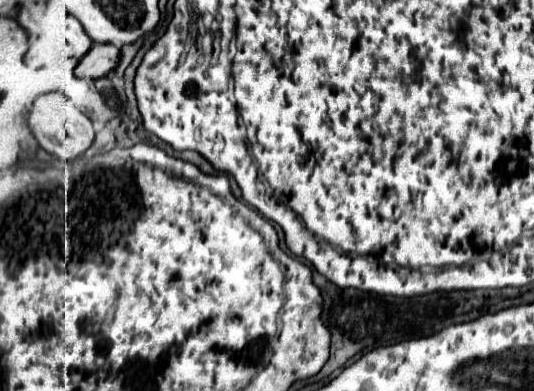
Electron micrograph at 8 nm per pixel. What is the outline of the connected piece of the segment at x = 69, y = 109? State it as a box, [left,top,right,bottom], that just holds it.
[27,93,95,159]

